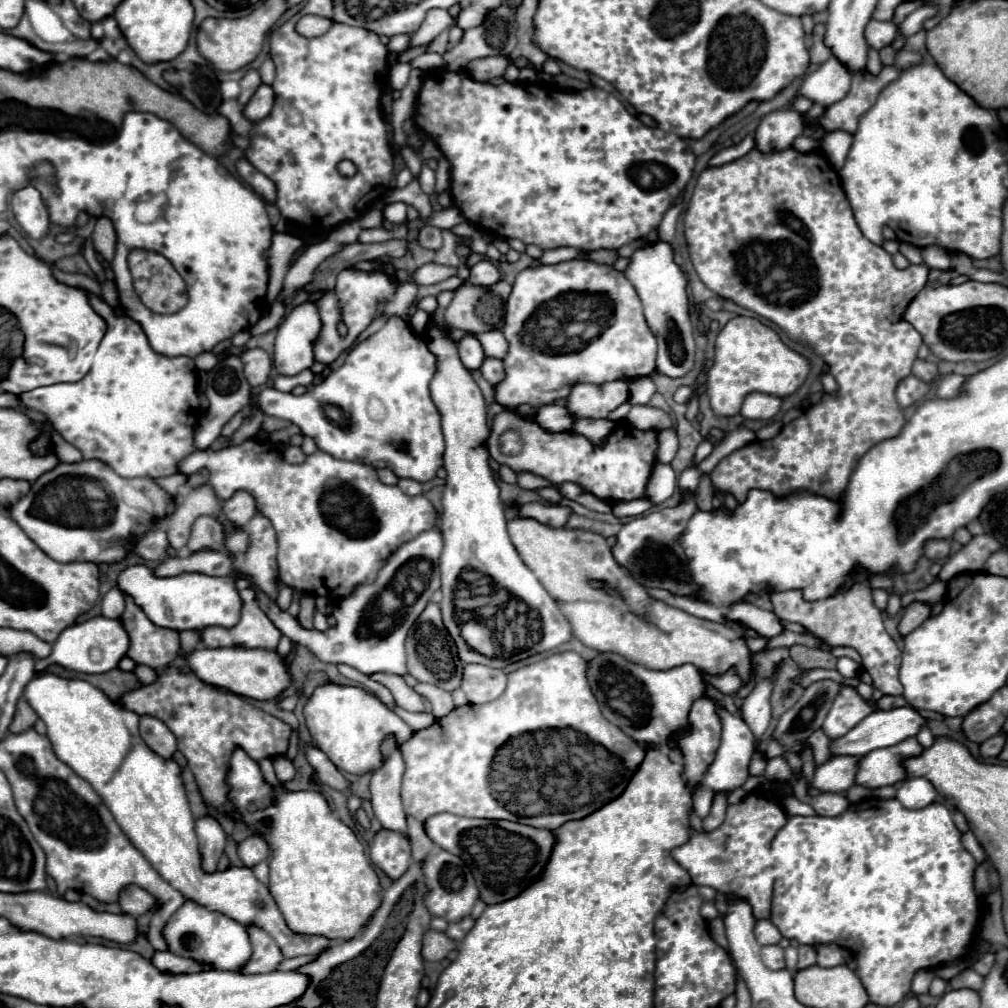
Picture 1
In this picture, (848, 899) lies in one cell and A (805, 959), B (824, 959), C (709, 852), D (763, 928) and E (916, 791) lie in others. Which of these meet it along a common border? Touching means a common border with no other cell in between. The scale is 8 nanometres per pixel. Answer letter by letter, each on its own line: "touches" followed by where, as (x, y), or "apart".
A: touches (806, 944)
B: touches (834, 944)
C: touches (771, 865)
D: touches (775, 926)
E: touches (913, 808)

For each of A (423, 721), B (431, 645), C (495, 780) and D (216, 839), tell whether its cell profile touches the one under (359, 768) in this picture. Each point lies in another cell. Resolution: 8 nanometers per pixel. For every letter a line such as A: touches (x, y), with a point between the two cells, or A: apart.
A: touches (404, 720)
B: apart
C: touches (406, 740)
D: apart

